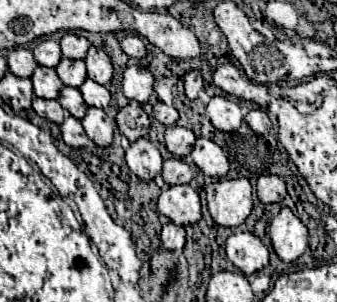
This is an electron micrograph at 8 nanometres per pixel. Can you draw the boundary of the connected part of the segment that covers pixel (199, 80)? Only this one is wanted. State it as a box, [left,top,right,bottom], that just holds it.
[184,69,204,99]

